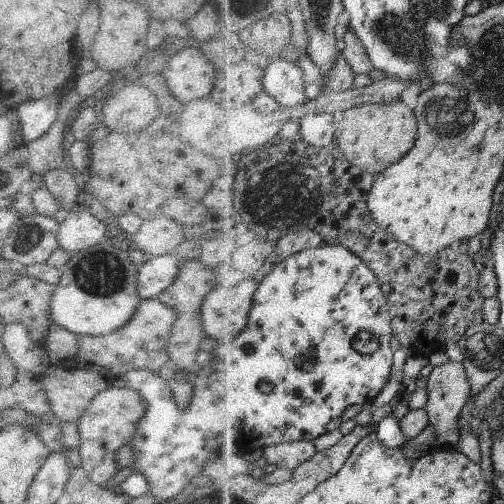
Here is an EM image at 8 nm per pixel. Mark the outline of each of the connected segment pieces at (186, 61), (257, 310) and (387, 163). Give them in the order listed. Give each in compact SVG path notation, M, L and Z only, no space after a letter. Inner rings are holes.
M194 48L180 50L170 58L165 67L162 67L170 92L180 102L206 98L214 88L214 72L216 70L206 60L206 56Z
M319 246L318 248L311 248L299 252L291 256L288 260L279 263L277 267L264 278L261 282L261 288L258 289L255 298L249 325L240 337L232 342L226 340L224 342L208 344L205 349L205 355L202 358L202 367L195 380L195 391L191 403L184 412L180 412L180 408L178 408L176 402L172 400L172 390L170 390L170 386L168 386L168 381L161 378L158 373L148 369L138 369L127 372L113 380L114 387L134 389L147 400L147 412L144 418L138 423L136 434L133 436L130 445L134 448L134 452L138 454L134 466L137 468L137 472L146 476L148 490L156 496L156 498L168 500L168 498L172 498L172 496L178 494L178 492L187 490L191 484L196 481L196 474L198 474L200 470L203 470L204 463L208 463L209 468L218 468L222 466L220 462L218 462L216 452L224 453L225 466L230 463L230 453L232 453L232 461L246 453L256 456L258 452L263 451L267 446L298 441L315 441L322 435L339 429L340 426L342 426L342 416L344 416L344 412L346 412L350 406L356 406L356 404L363 405L365 402L371 403L385 389L385 386L391 382L395 365L395 352L392 350L392 338L394 338L392 332L394 332L394 329L393 317L390 310L389 300L387 294L382 290L380 278L374 274L374 270L370 270L370 268L366 266L366 262L364 262L360 256L356 256L354 252L350 252L346 246ZM363 330L369 330L378 336L380 340L380 348L372 355L360 354L360 352L354 348L354 338ZM308 362L314 364L312 370L306 370L306 368L304 368L304 364L308 364ZM262 382L272 382L272 384L276 386L276 390L274 390L272 394L264 394L264 392L258 388Z
M404 101L391 105L354 106L337 115L337 138L346 160L378 178L393 164L410 154L419 137L419 120L415 109Z

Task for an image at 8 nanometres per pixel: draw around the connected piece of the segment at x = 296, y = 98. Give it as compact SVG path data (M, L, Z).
M275 59L270 66L265 65L265 67L266 72L260 77L261 86L268 94L274 96L281 106L300 106L309 100L306 96L304 70L300 65L296 66L294 61Z

